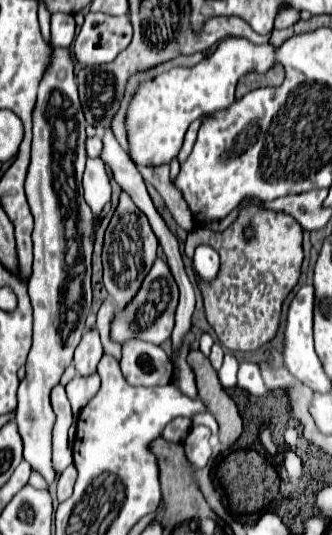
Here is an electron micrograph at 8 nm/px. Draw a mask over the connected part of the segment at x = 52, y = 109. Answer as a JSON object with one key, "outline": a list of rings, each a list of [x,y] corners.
{"outline":[[[52,47],[52,63],[48,63],[48,71],[44,71],[44,79],[38,87],[38,99],[32,113],[32,163],[26,177],[26,197],[30,203],[30,211],[34,217],[34,269],[28,281],[28,295],[34,309],[34,341],[26,361],[26,379],[18,387],[18,409],[16,409],[16,425],[24,443],[22,457],[32,465],[32,471],[40,473],[48,483],[56,479],[56,471],[52,467],[52,427],[56,415],[50,407],[50,391],[58,385],[64,369],[72,363],[74,349],[86,331],[86,315],[92,303],[92,287],[90,287],[90,257],[94,245],[94,227],[102,219],[102,215],[92,213],[88,203],[84,201],[84,191],[80,187],[84,163],[86,163],[86,121],[82,113],[82,105],[78,99],[78,87],[74,81],[74,59],[70,49]]]}

